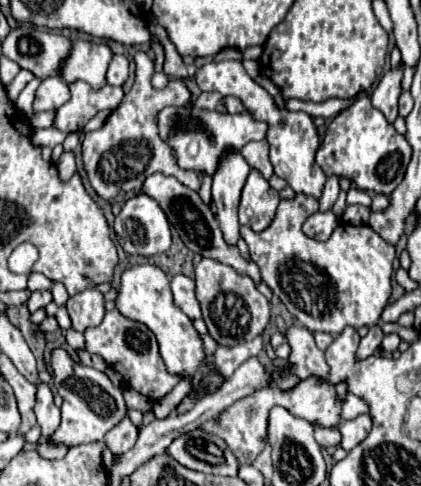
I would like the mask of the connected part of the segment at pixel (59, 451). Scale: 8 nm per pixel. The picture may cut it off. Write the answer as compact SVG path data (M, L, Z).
M50 443L41 444L38 447L38 452L41 457L49 460L61 459L68 451L68 447L64 444L59 444L58 446Z

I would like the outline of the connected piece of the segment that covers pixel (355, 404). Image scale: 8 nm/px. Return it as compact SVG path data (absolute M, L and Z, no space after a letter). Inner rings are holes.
M346 396L344 408L342 408L342 418L344 420L354 420L360 414L368 414L368 404L362 402L358 396Z

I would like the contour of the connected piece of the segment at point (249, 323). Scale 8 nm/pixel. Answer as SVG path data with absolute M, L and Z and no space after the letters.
M202 258L196 268L196 298L202 306L204 322L210 330L210 336L218 344L234 346L246 340L256 338L264 332L268 320L270 320L270 302L266 296L262 296L250 276L240 276L234 268L228 268L226 264L220 264L218 260Z

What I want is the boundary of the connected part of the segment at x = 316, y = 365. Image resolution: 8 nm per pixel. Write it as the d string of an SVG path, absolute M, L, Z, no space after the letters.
M290 326L286 328L286 340L290 344L290 356L288 364L292 366L292 372L304 380L308 376L318 376L322 380L328 378L328 364L324 360L324 352L316 346L314 336L304 326Z

